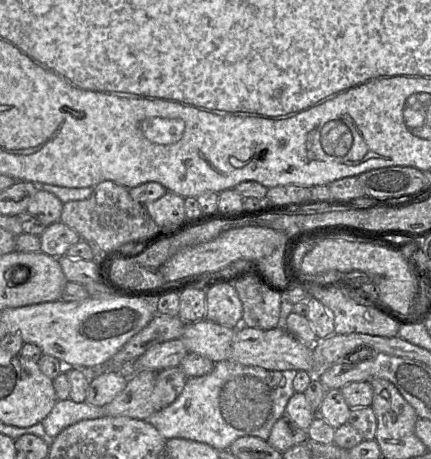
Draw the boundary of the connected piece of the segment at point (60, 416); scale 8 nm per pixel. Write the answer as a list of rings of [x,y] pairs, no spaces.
[[[71,399],[57,400],[51,412],[41,423],[47,437],[55,438],[62,430],[82,420],[105,416],[103,406],[94,406],[84,402],[76,403]]]

